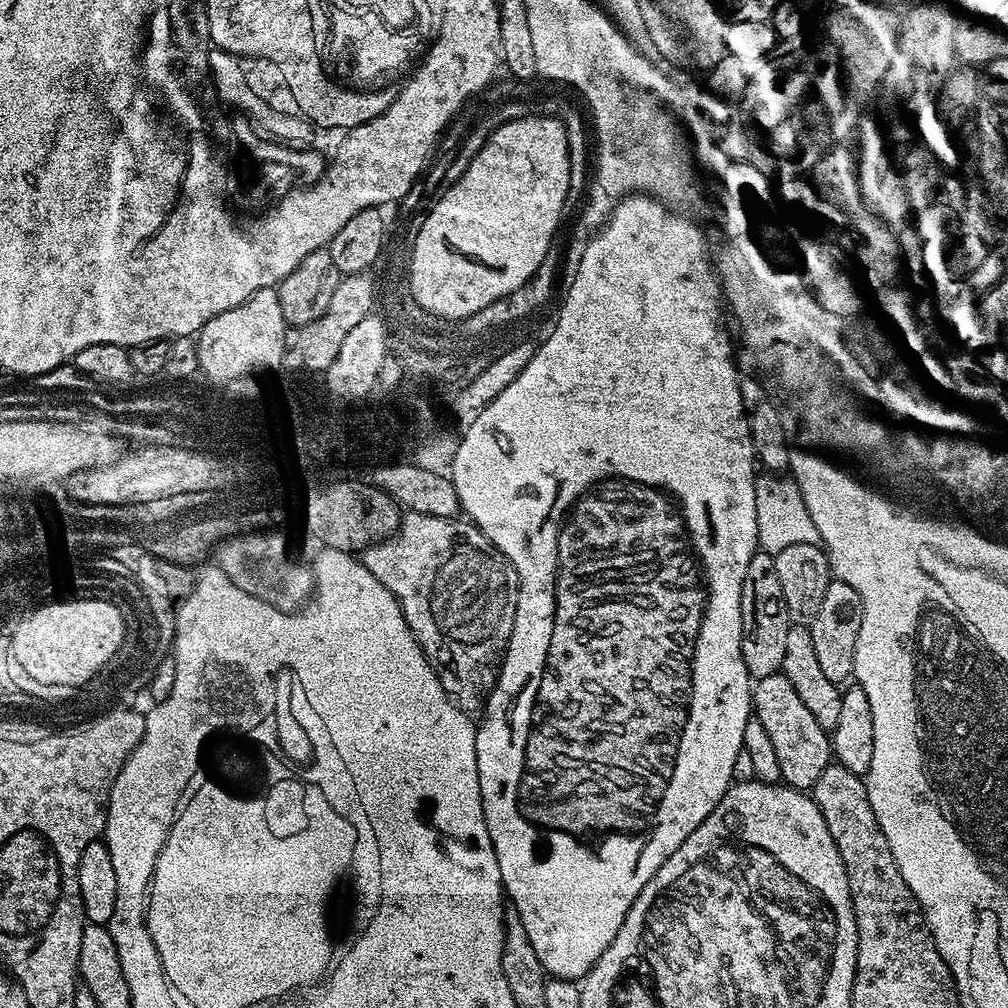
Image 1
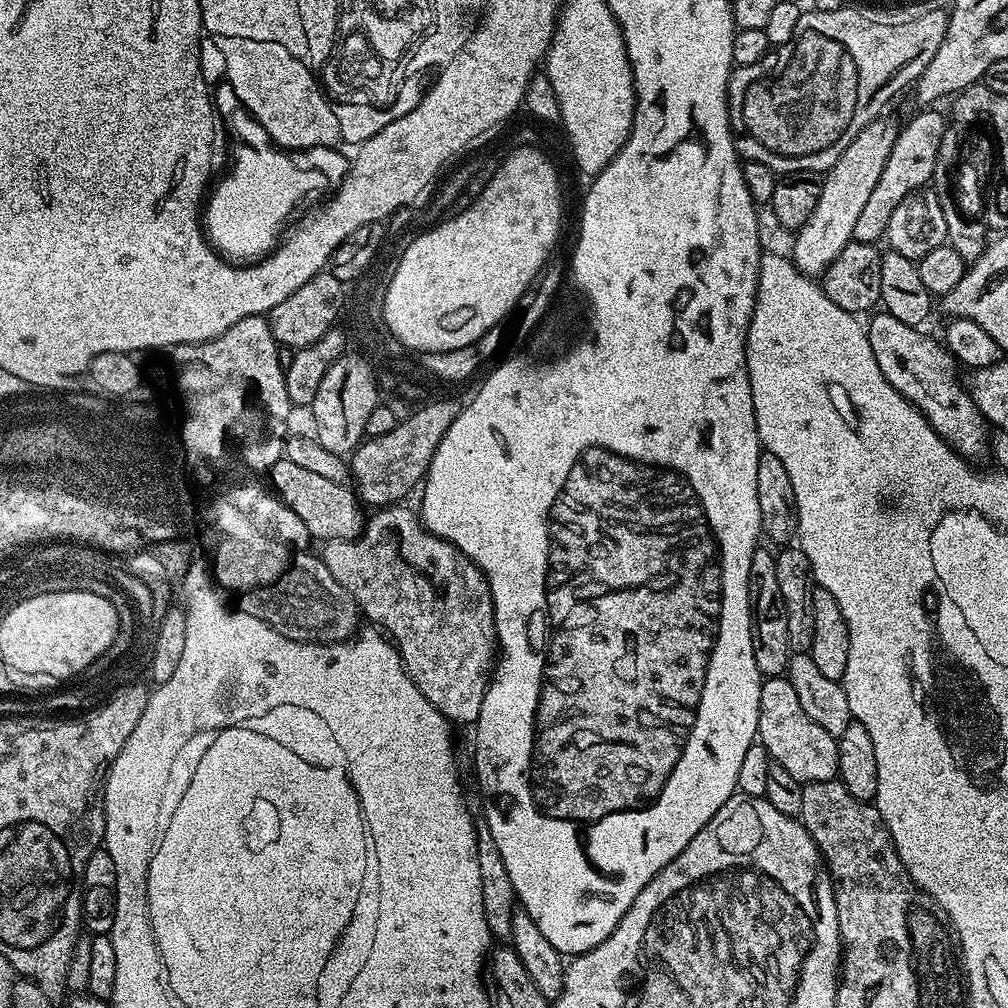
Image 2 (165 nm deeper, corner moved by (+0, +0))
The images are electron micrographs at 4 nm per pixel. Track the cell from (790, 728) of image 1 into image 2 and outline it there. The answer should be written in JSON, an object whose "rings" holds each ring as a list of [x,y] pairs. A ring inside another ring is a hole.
{"rings":[[[774,676],[765,679],[760,686],[760,713],[758,714],[758,743],[766,746],[773,761],[782,766],[792,778],[802,785],[823,780],[835,780],[838,776],[838,746],[837,737],[826,734],[814,718],[808,717],[806,710],[798,703],[798,694],[794,694],[794,686],[784,676]]]}

